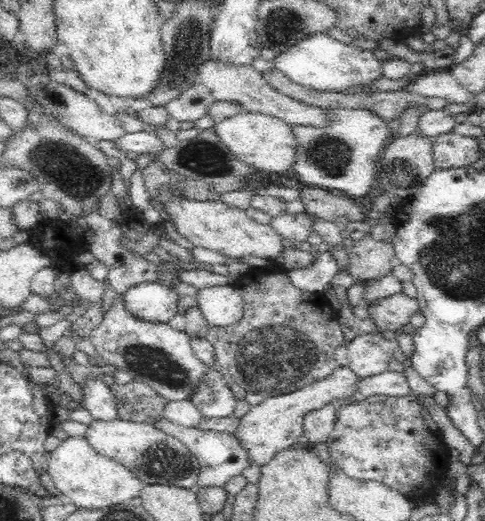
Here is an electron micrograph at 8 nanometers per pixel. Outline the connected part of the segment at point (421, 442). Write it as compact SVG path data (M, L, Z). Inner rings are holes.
M414 394L370 395L366 398L361 397L358 402L341 407L337 410L334 428L326 441L331 461L335 462L337 468L351 479L381 482L400 491L412 501L421 497L423 499L434 497L440 479L446 476L446 470L450 464L449 448L442 439L442 434L433 432L425 424L421 409L423 405Z

